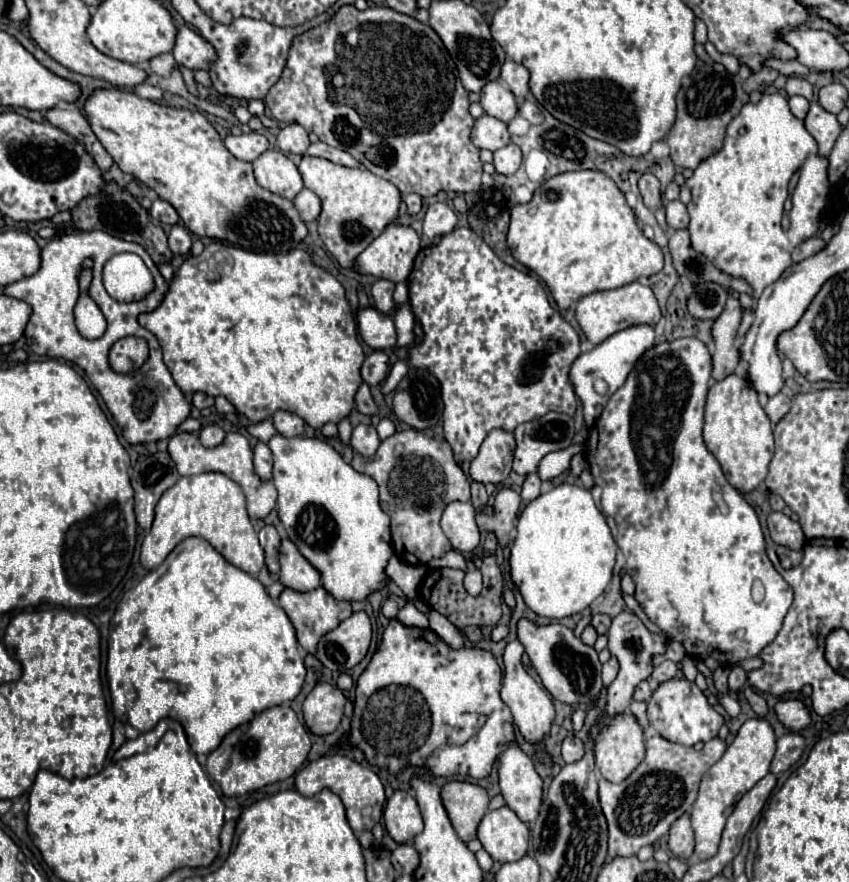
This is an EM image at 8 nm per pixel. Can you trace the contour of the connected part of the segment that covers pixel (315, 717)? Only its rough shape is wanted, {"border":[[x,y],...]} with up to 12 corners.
{"border":[[317,683],[303,701],[313,735],[329,735],[343,717],[339,687]]}

